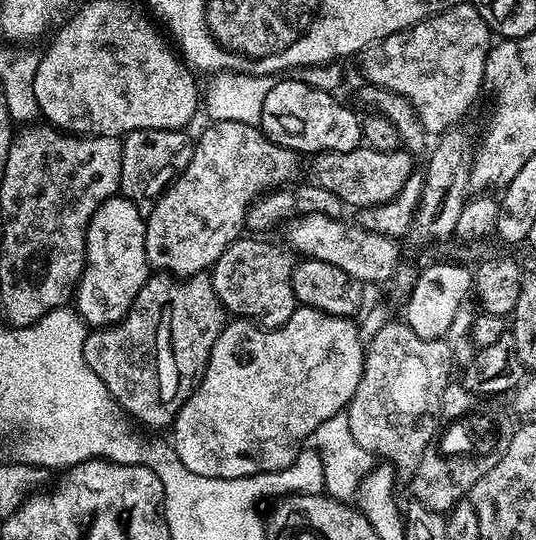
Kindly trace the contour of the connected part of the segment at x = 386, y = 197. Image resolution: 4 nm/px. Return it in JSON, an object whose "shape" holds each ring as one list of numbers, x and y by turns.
{"shape":[[360,146,344,152,320,152,312,160,315,160,311,164,314,183,337,194,337,198,341,198,341,202,352,210,372,208,397,198,401,186,405,186,407,179,413,175,413,156,406,150,386,152]]}

